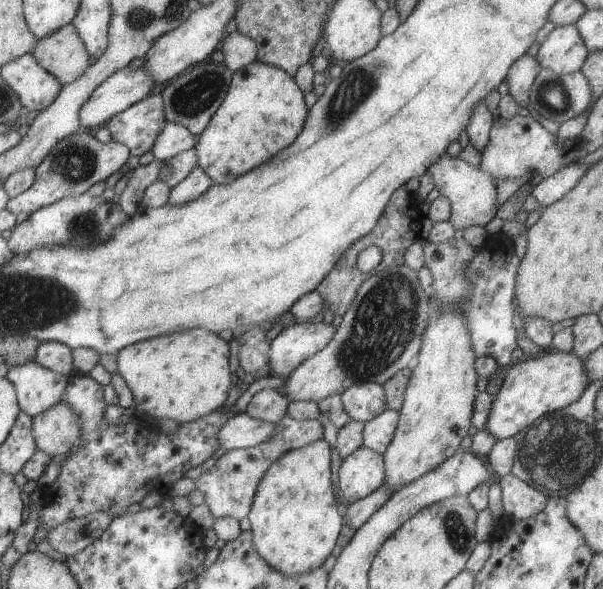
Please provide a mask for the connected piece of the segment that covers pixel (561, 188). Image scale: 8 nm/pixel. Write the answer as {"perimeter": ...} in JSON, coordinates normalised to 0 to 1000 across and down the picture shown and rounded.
{"perimeter":[[[945,275],[927,284],[917,295],[899,302],[881,321],[879,336],[892,343],[899,351],[925,341],[955,314],[972,285],[968,280],[957,280],[955,275]]]}

